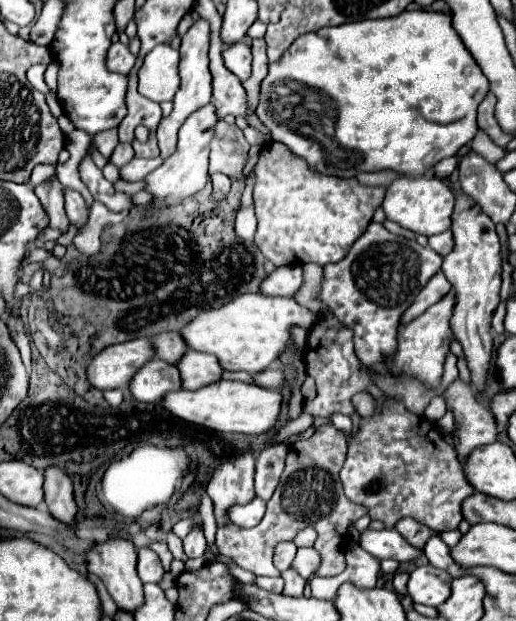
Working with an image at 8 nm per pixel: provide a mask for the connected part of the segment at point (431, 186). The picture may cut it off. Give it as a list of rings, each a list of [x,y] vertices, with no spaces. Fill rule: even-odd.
[[[398,177],[394,179],[388,189],[386,189],[386,197],[382,203],[382,209],[386,213],[386,217],[394,223],[398,223],[400,227],[420,233],[420,235],[436,235],[442,233],[446,229],[450,229],[452,225],[452,209],[454,209],[454,193],[448,189],[448,185],[440,179],[430,179],[430,177]]]

